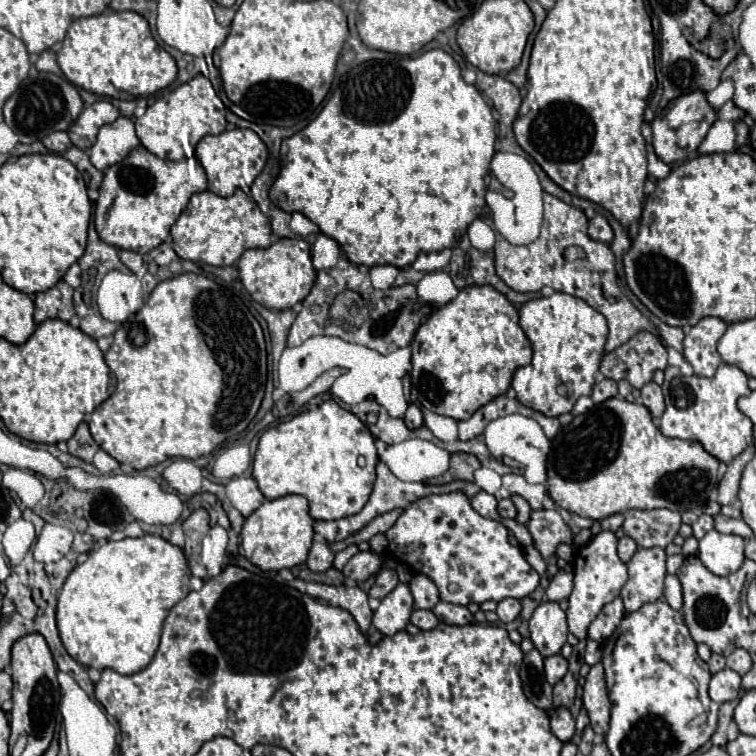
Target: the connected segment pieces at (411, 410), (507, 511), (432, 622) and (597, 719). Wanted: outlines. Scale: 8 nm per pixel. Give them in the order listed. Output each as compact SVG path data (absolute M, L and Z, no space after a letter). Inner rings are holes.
M408 405L408 411L404 415L404 423L408 429L416 429L422 425L422 411L416 407L416 405Z
M500 499L500 503L498 503L498 513L502 515L502 517L506 517L506 519L516 519L516 507L514 507L514 503L510 501L510 499Z
M414 609L410 623L416 625L418 629L434 629L438 625L438 619L432 611L424 611L424 609Z
M602 663L594 665L586 677L584 685L584 707L590 717L590 727L594 729L596 735L604 735L608 731L610 723L610 699L606 693L606 679L604 679L604 669Z

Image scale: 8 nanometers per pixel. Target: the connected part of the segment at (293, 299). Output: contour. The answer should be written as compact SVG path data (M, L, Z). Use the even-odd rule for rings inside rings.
M280 239L268 249L248 249L238 261L240 281L254 301L268 309L290 309L300 303L316 281L316 269L312 267L310 245L304 239Z

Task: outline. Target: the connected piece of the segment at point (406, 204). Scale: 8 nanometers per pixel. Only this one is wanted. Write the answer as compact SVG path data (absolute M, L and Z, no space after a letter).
M432 49L418 57L396 55L386 61L368 61L368 63L362 63L362 65L350 69L340 79L340 85L332 91L330 99L326 101L322 111L308 127L304 127L296 135L282 141L282 149L280 149L280 167L282 169L270 189L270 199L276 207L280 207L286 213L298 211L298 213L310 217L310 221L314 221L324 235L334 237L334 241L338 241L338 245L344 249L346 257L354 265L366 265L366 267L394 265L398 269L404 269L414 263L414 257L418 253L432 253L432 251L442 251L442 249L452 247L456 243L458 233L462 239L470 221L474 221L482 213L484 193L486 193L484 179L490 173L490 159L496 153L494 141L496 141L496 129L494 129L494 117L492 117L490 105L484 101L484 97L480 95L480 91L474 85L470 85L462 79L460 67L456 65L456 61L442 49Z

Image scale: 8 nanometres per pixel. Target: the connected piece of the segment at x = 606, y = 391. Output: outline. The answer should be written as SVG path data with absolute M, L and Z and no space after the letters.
M602 379L600 383L594 385L594 391L592 391L594 403L602 403L610 397L618 397L618 383L614 379Z

